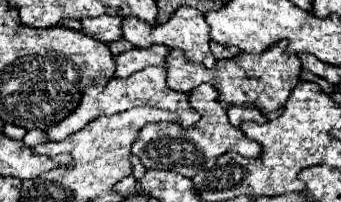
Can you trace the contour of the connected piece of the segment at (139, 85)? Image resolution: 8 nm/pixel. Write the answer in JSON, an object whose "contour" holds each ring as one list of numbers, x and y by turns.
{"contour":[[146,67,144,71,136,71,132,73,128,79,110,79,108,85,104,87,88,87,80,99,80,105,76,107,76,111,72,111,72,115,68,115,68,119,62,119,60,123,56,123,56,127,50,127,46,131,48,139,50,141,62,141,66,139,70,133,82,129,86,123,90,123,92,119,100,117,100,115,112,115,112,113,118,113,118,111,124,111,124,109,132,109,132,107,158,107,158,109,166,109,166,111,172,111,178,115,180,119,180,125,182,127,190,127,194,125,200,115,190,107,188,103,188,97,184,93,176,93,172,91,168,85,166,85,166,71,164,67]]}

